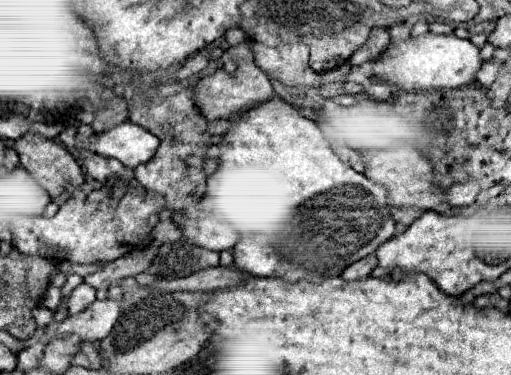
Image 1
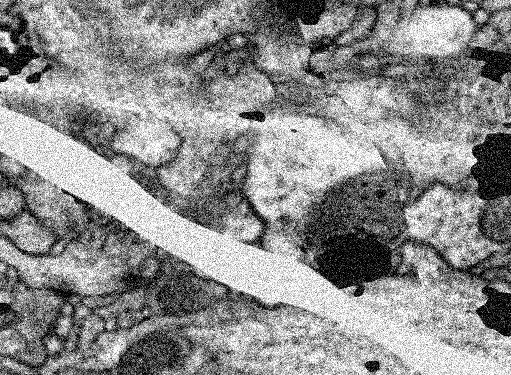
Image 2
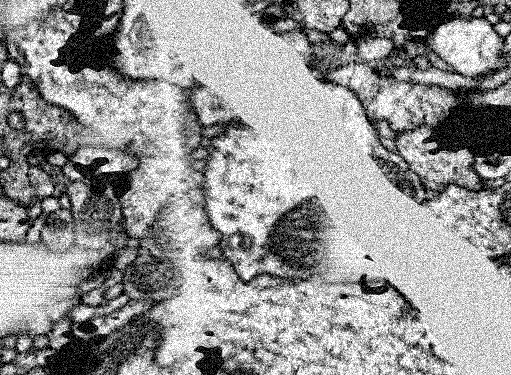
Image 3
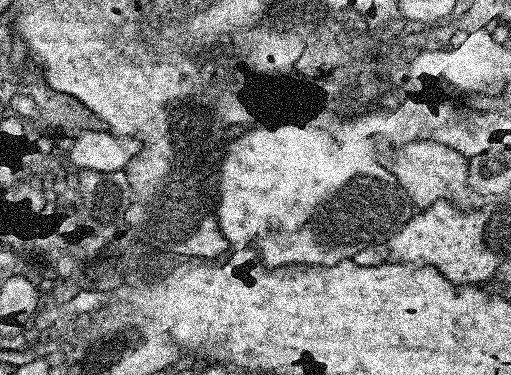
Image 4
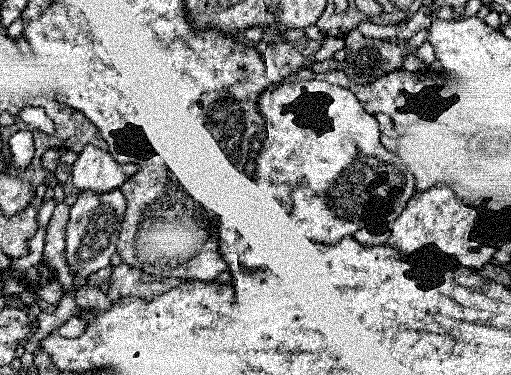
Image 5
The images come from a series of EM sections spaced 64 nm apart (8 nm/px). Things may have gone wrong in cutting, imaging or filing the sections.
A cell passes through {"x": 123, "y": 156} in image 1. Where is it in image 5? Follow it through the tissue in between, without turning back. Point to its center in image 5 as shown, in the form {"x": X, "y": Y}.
{"x": 93, "y": 170}

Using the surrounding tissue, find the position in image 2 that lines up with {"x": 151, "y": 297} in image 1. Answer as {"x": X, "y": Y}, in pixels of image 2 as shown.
{"x": 158, "y": 332}

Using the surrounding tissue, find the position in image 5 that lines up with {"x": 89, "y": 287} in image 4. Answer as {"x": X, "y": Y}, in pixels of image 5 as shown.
{"x": 80, "y": 314}

